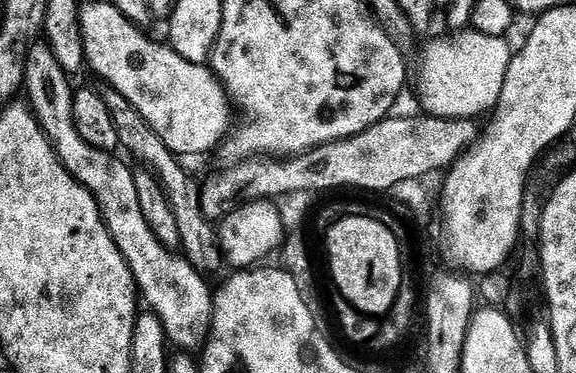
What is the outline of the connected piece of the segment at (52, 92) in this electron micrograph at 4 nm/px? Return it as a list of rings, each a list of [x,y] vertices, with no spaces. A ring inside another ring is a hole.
[[[43,42],[32,46],[31,54],[27,58],[27,68],[25,67],[25,96],[27,92],[26,99],[29,101],[30,111],[34,112],[40,128],[51,140],[55,153],[67,167],[68,174],[84,188],[88,188],[95,197],[107,223],[107,229],[131,267],[138,289],[145,297],[146,303],[147,300],[151,303],[148,304],[150,311],[159,319],[164,316],[167,316],[167,320],[174,318],[192,345],[202,345],[202,323],[201,320],[195,320],[195,316],[199,316],[199,312],[203,313],[203,304],[207,304],[207,296],[203,296],[204,284],[199,284],[199,279],[204,277],[204,273],[195,276],[199,269],[191,272],[195,265],[187,268],[190,260],[186,264],[175,264],[175,260],[167,260],[167,256],[163,256],[163,252],[159,252],[159,248],[151,244],[151,236],[147,236],[149,222],[143,224],[143,220],[139,220],[141,201],[137,194],[132,165],[114,160],[116,157],[112,153],[97,150],[89,146],[85,138],[81,138],[75,125],[76,89],[71,88],[71,80],[72,77],[63,69],[50,46]]]

